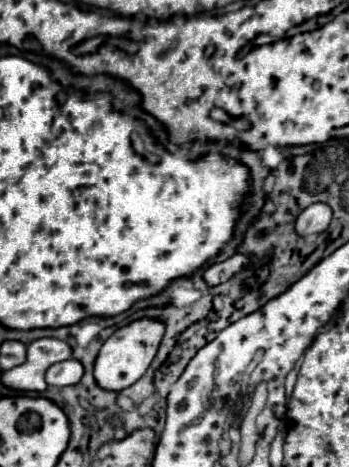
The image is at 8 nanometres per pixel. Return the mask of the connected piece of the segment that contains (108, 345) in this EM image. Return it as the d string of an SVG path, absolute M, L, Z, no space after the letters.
M137 320L131 322L129 326L117 330L111 338L107 338L107 342L101 346L97 362L95 362L95 380L99 384L99 388L107 390L107 392L121 392L125 388L129 388L131 384L135 384L145 370L149 368L149 364L153 362L159 342L163 338L165 326L157 320Z

